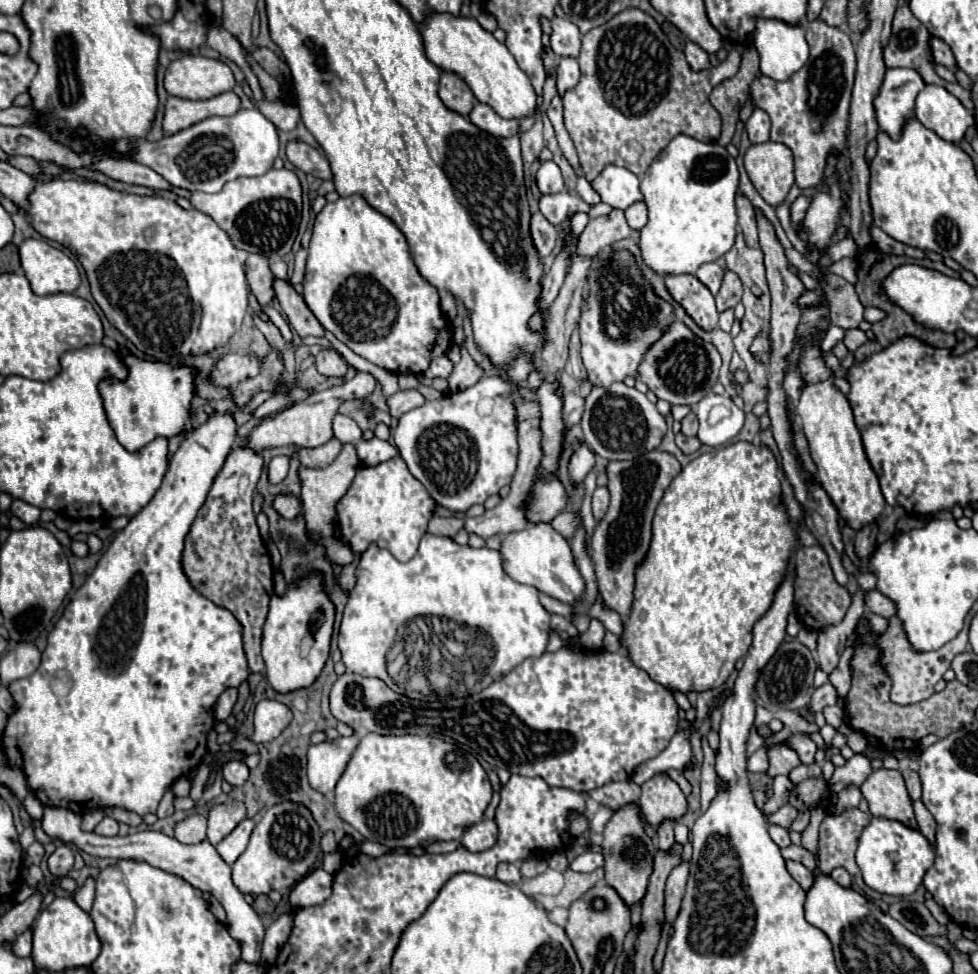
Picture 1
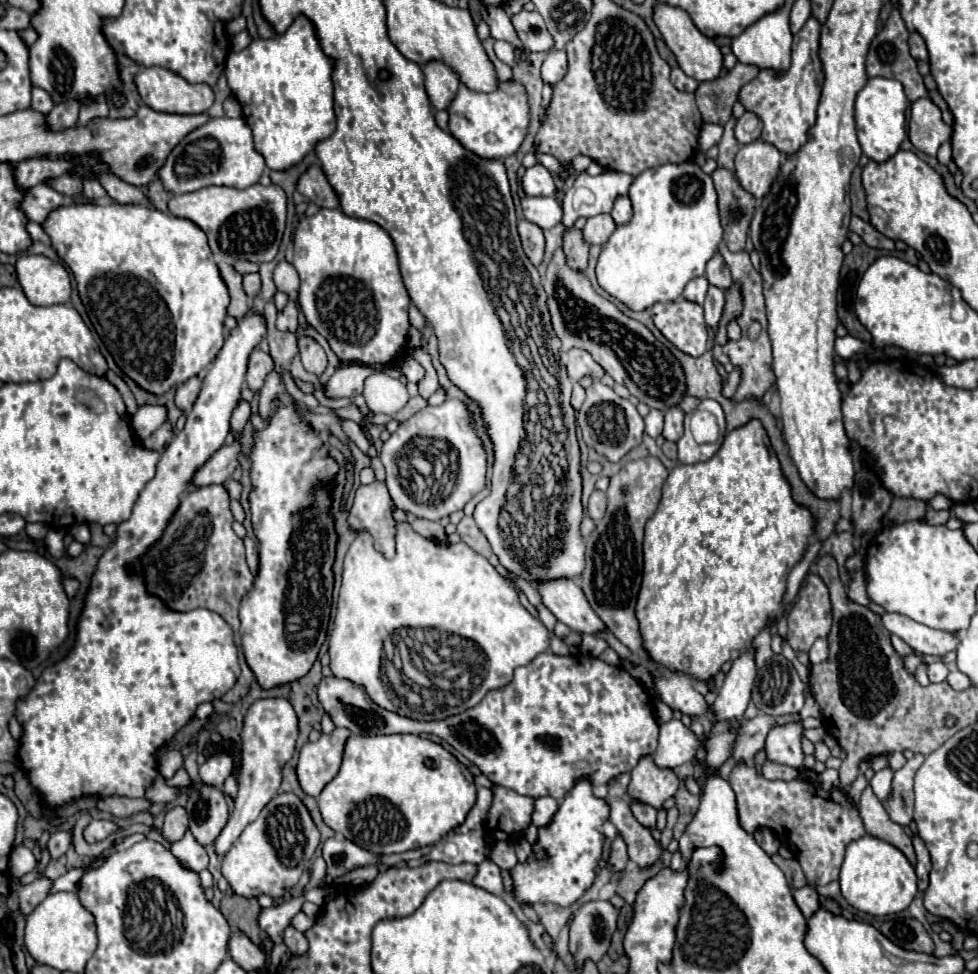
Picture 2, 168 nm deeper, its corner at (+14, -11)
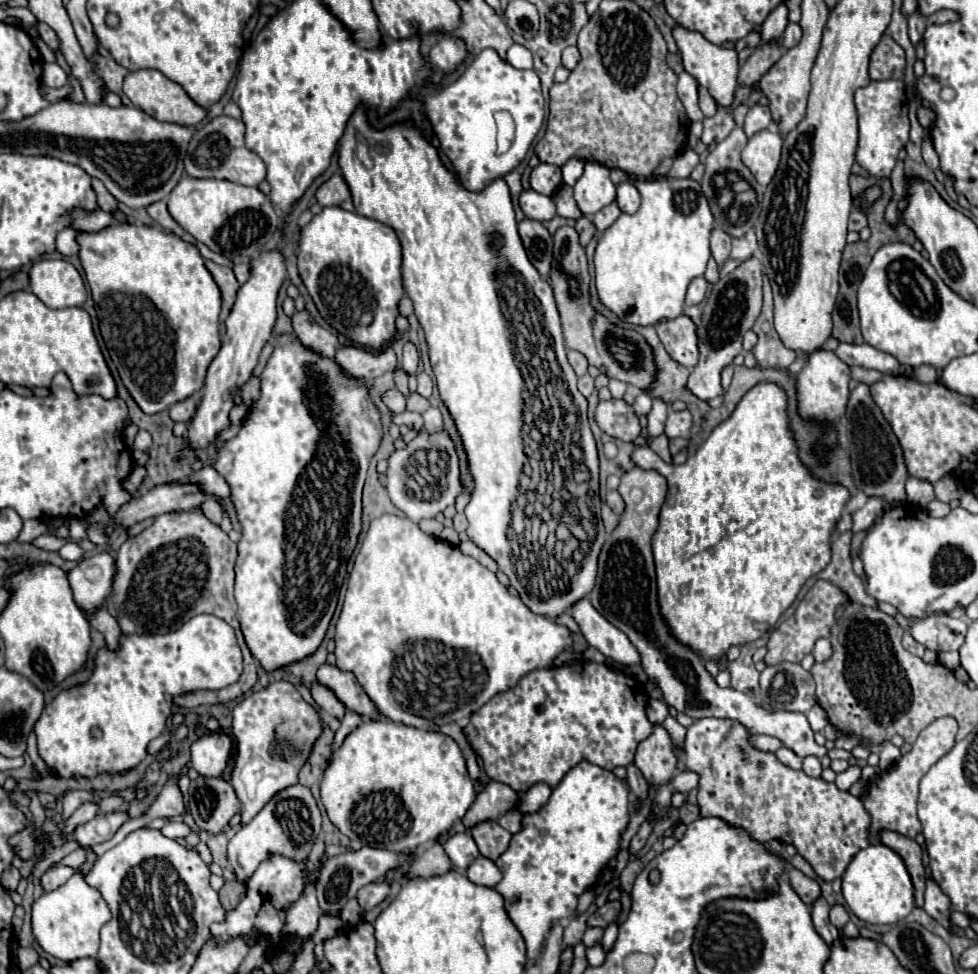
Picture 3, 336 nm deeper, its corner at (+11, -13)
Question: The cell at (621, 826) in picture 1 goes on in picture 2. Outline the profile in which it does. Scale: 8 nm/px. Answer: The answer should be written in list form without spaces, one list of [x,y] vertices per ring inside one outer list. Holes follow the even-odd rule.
[[[620,838],[612,840],[610,846],[610,856],[608,856],[608,866],[612,868],[612,872],[624,872],[628,864],[628,852],[626,852],[626,842]]]

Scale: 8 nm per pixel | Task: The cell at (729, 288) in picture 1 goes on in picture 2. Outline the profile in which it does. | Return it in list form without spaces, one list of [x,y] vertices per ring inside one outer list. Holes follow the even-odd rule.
[[[716,254],[716,256],[708,262],[708,266],[706,266],[706,280],[708,280],[712,286],[716,286],[716,288],[720,288],[720,290],[724,290],[724,292],[728,292],[728,290],[732,288],[732,278],[730,278],[728,266],[724,264],[724,260],[722,260],[720,254]]]

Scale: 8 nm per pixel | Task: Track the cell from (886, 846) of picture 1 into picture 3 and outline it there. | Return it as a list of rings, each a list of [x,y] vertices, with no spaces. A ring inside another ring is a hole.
[[[871,844],[855,854],[843,874],[843,896],[851,912],[859,920],[873,926],[897,924],[915,908],[911,876],[899,854],[895,854],[885,844]]]

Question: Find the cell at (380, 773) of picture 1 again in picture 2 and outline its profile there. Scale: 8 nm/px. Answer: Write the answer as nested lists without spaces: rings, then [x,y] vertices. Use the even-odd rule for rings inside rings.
[[[412,734],[350,736],[344,750],[340,772],[332,782],[324,786],[322,794],[318,796],[324,822],[334,832],[340,832],[350,842],[378,856],[416,850],[440,842],[446,834],[464,824],[466,814],[470,812],[474,802],[476,786],[468,776],[464,776],[462,764],[440,744],[434,744],[430,740]]]

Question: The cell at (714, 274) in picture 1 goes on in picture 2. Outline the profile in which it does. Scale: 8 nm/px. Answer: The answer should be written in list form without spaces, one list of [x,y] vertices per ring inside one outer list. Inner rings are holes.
[[[704,276],[696,278],[696,280],[690,280],[684,288],[684,298],[686,300],[692,300],[696,304],[704,304],[704,298],[706,298],[706,292],[708,292],[708,280]]]

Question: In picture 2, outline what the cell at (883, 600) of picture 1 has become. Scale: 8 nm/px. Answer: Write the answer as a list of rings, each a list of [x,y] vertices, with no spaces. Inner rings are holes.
[[[884,612],[880,618],[882,618],[884,628],[890,634],[896,634],[904,642],[908,642],[908,646],[912,646],[916,652],[922,652],[922,654],[944,656],[946,652],[956,650],[958,640],[960,640],[958,636],[954,636],[950,632],[936,632],[936,630],[932,630],[924,624],[916,624],[914,620],[908,620],[906,616],[900,616],[900,614]]]

